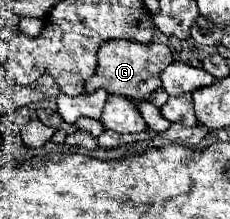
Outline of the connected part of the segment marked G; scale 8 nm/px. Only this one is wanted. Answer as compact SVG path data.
M107 40L99 48L99 66L97 72L85 82L85 92L95 92L99 88L105 88L111 94L121 94L133 100L147 98L153 90L161 86L161 70L165 70L167 64L173 62L173 52L167 44L161 42L129 42L129 40Z

